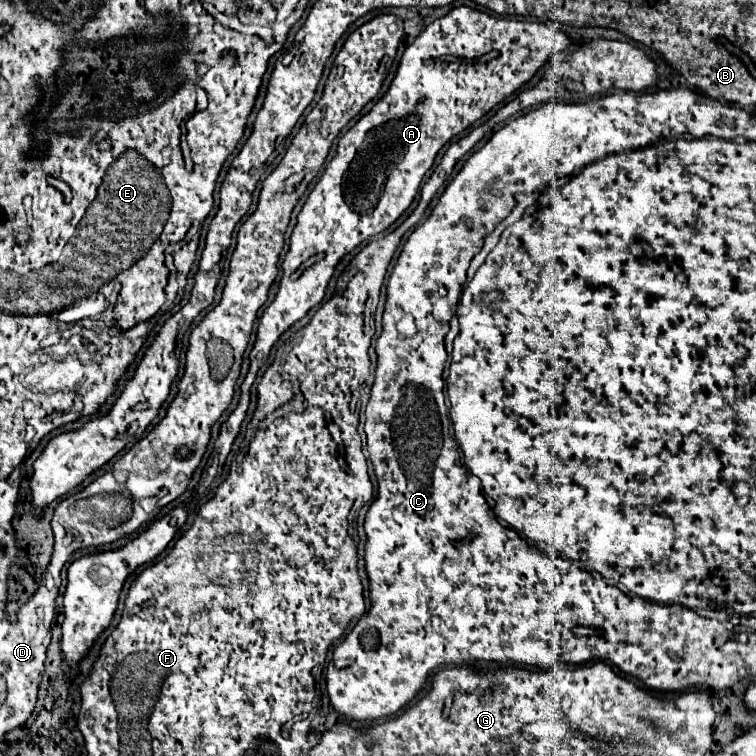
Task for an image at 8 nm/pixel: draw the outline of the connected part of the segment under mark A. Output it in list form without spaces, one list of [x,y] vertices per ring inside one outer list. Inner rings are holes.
[[[456,6],[456,8],[452,8],[446,16],[442,16],[442,18],[438,18],[438,20],[434,20],[432,24],[428,24],[426,26],[426,30],[404,50],[404,54],[402,54],[402,60],[400,60],[400,64],[398,64],[398,70],[396,70],[396,76],[394,76],[394,80],[392,80],[392,84],[390,84],[390,88],[388,88],[388,92],[372,106],[372,110],[368,112],[368,114],[364,114],[342,138],[340,138],[340,142],[338,142],[338,148],[336,148],[336,154],[334,154],[334,158],[328,162],[328,166],[326,166],[326,170],[324,170],[324,174],[322,174],[322,178],[320,178],[320,182],[314,186],[314,190],[308,194],[308,198],[306,198],[306,202],[304,202],[304,206],[302,206],[302,210],[300,210],[300,214],[298,214],[298,222],[296,222],[296,226],[294,226],[294,230],[292,230],[292,236],[290,236],[290,250],[288,250],[288,254],[286,254],[286,258],[284,258],[284,262],[282,262],[282,278],[280,278],[280,286],[278,286],[278,292],[276,292],[276,298],[274,298],[274,302],[262,312],[262,316],[260,316],[260,320],[258,320],[258,330],[256,330],[256,340],[254,340],[254,348],[252,348],[252,352],[250,352],[250,368],[248,368],[248,374],[246,374],[246,378],[244,378],[244,382],[242,382],[242,386],[240,386],[240,400],[238,400],[238,406],[234,408],[234,412],[228,416],[228,420],[220,426],[220,434],[218,434],[218,438],[216,438],[216,442],[214,442],[214,448],[220,452],[219,454],[219,464],[220,464],[220,471],[221,467],[225,463],[225,460],[228,454],[231,451],[232,442],[234,442],[234,438],[236,438],[236,434],[238,434],[238,430],[240,430],[240,424],[242,424],[242,420],[244,420],[244,416],[246,416],[246,410],[248,410],[248,402],[250,402],[250,386],[252,386],[252,382],[254,382],[254,378],[256,378],[256,374],[258,374],[258,370],[260,370],[260,366],[266,362],[266,358],[268,358],[268,352],[270,352],[270,348],[272,348],[272,344],[278,340],[278,336],[284,332],[284,330],[288,330],[294,322],[298,322],[300,318],[304,318],[306,314],[308,314],[308,310],[312,308],[312,306],[316,306],[322,298],[324,298],[324,292],[326,292],[326,286],[328,286],[328,280],[330,280],[330,276],[332,276],[332,272],[334,272],[334,266],[338,264],[338,260],[346,254],[346,252],[350,252],[350,250],[354,250],[362,240],[366,240],[366,238],[370,238],[370,236],[374,236],[374,234],[380,234],[380,232],[384,232],[390,224],[394,224],[400,216],[402,216],[402,212],[412,204],[412,200],[414,200],[414,196],[418,194],[418,188],[420,188],[420,184],[422,184],[422,178],[424,178],[424,174],[432,168],[432,164],[434,164],[434,158],[436,158],[436,154],[438,154],[438,150],[446,144],[446,142],[450,142],[456,134],[460,134],[460,132],[464,132],[468,126],[472,126],[476,120],[480,120],[486,112],[490,112],[496,104],[500,104],[500,102],[504,102],[510,94],[514,94],[524,82],[528,82],[532,76],[524,76],[524,74],[534,74],[534,72],[526,72],[528,70],[528,56],[530,56],[530,42],[526,42],[526,28],[534,28],[534,24],[542,24],[542,22],[524,22],[524,20],[506,20],[506,18],[496,18],[496,16],[490,16],[490,14],[484,14],[484,12],[480,12],[480,10],[474,10],[474,8],[468,8],[468,6]],[[312,256],[318,256],[320,260],[314,260],[314,262],[310,262],[310,258]]]

